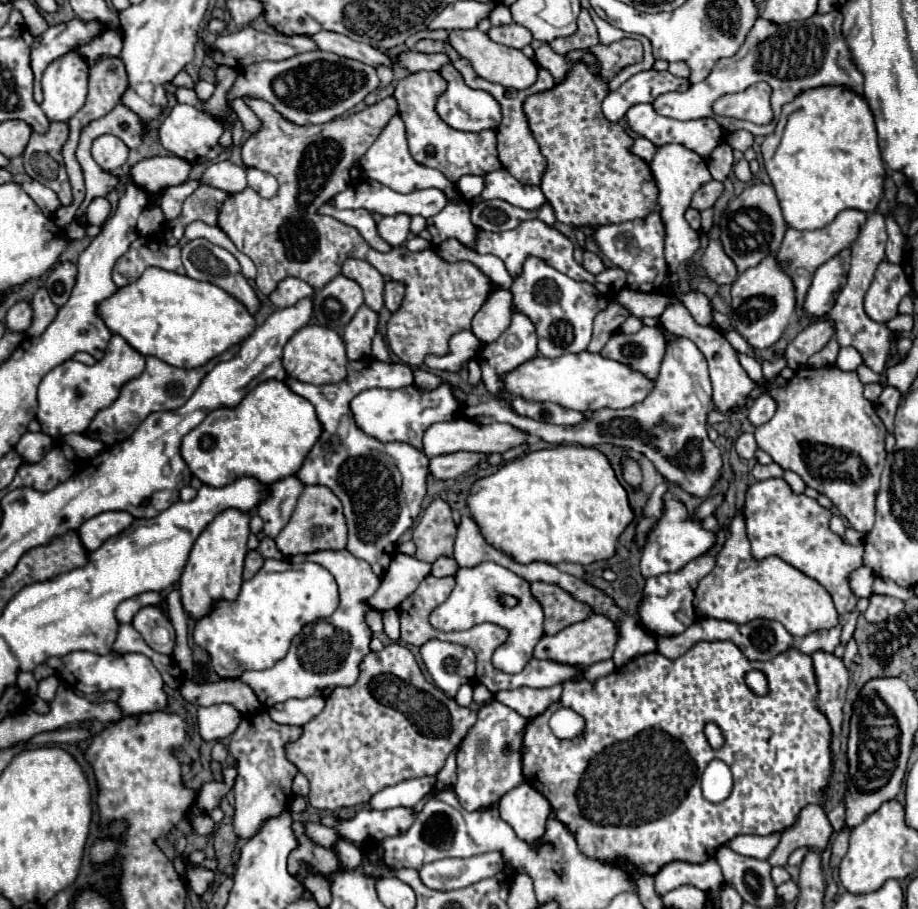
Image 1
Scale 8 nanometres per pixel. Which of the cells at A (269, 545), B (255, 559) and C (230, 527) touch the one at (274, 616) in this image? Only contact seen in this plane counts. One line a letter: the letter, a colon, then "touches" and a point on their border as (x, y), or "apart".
A: touches (275, 558)
B: touches (256, 571)
C: touches (222, 598)

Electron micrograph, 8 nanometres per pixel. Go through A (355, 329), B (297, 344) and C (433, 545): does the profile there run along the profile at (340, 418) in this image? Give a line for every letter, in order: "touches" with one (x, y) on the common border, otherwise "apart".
A: touches (359, 358)
B: touches (322, 384)
C: touches (417, 519)

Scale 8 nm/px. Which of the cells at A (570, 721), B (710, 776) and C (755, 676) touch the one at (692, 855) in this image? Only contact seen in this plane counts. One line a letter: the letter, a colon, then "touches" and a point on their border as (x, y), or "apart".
A: touches (572, 710)
B: touches (731, 775)
C: touches (748, 686)

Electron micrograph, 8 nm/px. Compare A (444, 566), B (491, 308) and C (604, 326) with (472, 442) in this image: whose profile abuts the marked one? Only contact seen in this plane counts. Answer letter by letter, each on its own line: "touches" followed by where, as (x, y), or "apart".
A: apart
B: apart
C: apart

